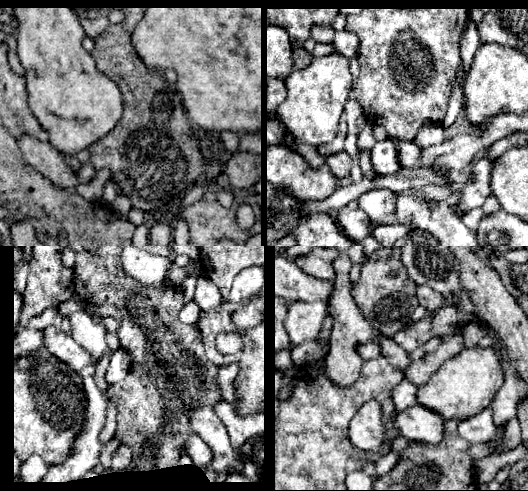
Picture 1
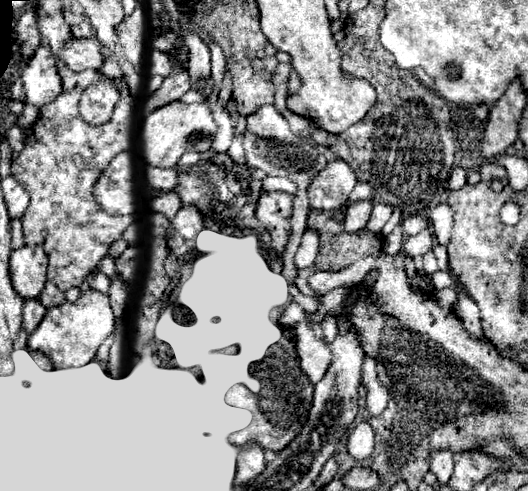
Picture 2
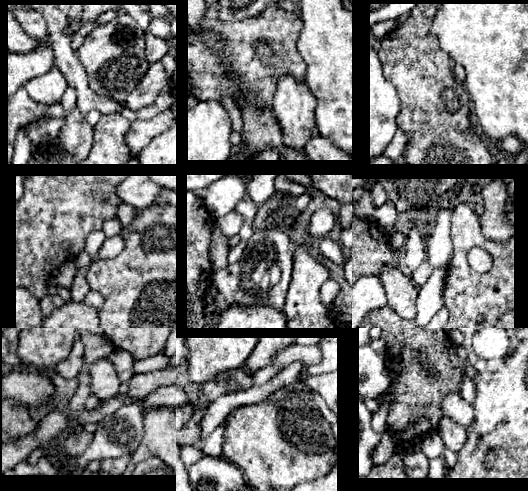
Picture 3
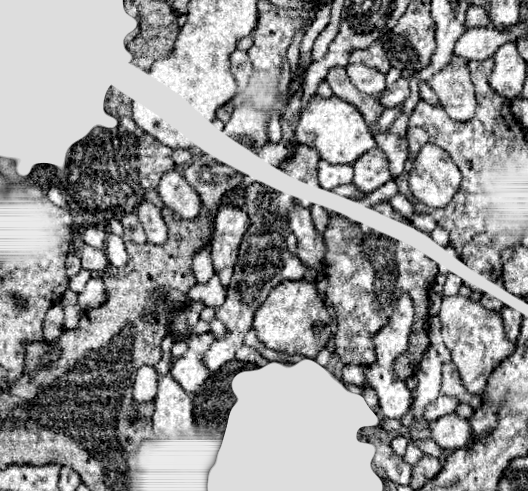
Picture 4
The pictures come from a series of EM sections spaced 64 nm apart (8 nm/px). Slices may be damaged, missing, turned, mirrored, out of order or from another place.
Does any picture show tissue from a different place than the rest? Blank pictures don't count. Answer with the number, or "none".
none

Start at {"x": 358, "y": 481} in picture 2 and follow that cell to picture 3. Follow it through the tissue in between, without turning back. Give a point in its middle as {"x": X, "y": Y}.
{"x": 386, "y": 446}

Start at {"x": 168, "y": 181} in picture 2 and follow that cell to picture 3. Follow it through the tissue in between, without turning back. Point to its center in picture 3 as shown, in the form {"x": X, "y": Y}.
{"x": 224, "y": 194}

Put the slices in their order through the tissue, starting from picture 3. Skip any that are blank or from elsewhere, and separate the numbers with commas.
3, 1, 4, 2

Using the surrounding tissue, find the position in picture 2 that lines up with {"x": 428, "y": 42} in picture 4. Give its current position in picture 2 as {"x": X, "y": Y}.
{"x": 123, "y": 50}

